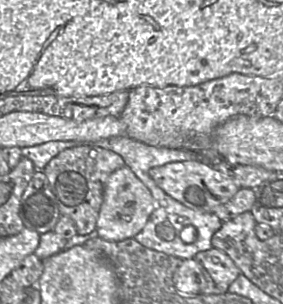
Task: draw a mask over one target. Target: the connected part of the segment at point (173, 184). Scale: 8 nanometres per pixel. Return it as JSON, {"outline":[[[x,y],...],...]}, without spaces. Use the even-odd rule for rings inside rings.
{"outline":[[[203,160],[167,163],[152,168],[149,176],[173,199],[190,209],[208,213],[212,213],[217,206],[227,203],[240,189],[232,176]]]}

